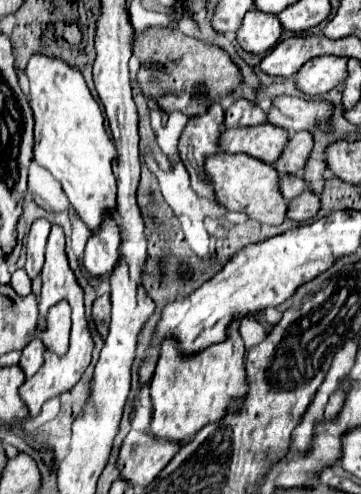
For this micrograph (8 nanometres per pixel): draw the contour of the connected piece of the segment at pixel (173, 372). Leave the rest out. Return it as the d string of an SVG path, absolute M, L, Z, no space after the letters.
M232 320L232 328L228 328L228 340L220 344L210 344L204 352L196 356L180 356L180 348L172 344L172 340L164 340L160 348L160 360L156 364L150 394L154 416L150 424L150 432L154 436L186 442L192 438L204 424L220 420L226 414L228 404L236 396L244 396L246 376L244 376L244 342L238 332L240 320Z

